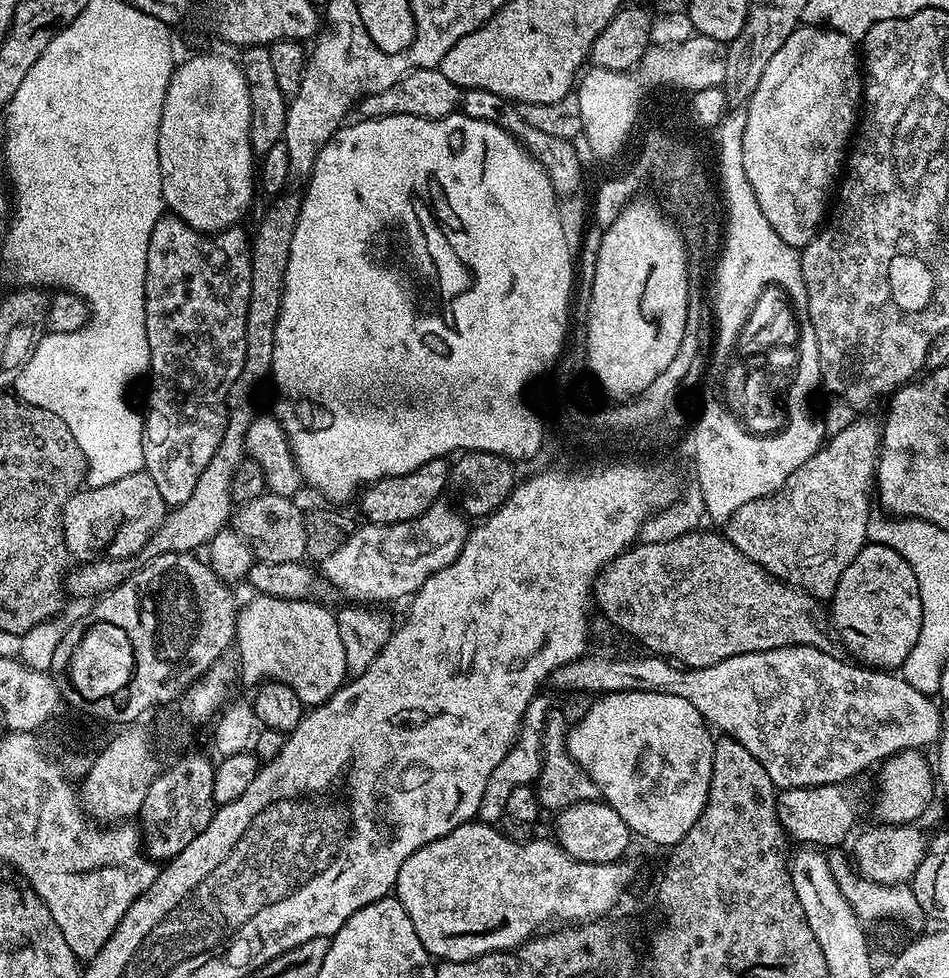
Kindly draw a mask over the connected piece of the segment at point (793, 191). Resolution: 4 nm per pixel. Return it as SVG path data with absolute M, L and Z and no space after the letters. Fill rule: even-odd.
M796 28L794 34L782 42L778 54L770 58L762 82L758 82L754 94L747 97L746 104L746 134L742 134L742 166L746 166L746 178L750 178L750 186L754 186L766 222L774 226L774 234L790 247L802 250L822 227L829 207L828 191L831 188L833 191L841 175L846 149L858 124L858 109L862 104L862 68L858 63L857 45L846 34L833 28Z

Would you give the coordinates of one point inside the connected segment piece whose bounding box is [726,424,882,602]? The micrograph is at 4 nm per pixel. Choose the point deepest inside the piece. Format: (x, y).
(808, 531)

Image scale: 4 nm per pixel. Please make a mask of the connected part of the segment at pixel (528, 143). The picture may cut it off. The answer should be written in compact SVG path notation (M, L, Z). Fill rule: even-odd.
M467 89L462 96L462 112L463 115L475 120L495 122L498 127L505 128L511 136L515 136L517 141L527 149L532 159L543 168L545 176L550 178L552 189L556 191L562 230L567 234L569 244L579 245L580 235L584 232L584 196L580 193L580 156L576 153L577 145L570 140L542 134L542 130L534 130L534 126L525 122L523 111L515 103L501 102L498 94L490 94L486 90Z

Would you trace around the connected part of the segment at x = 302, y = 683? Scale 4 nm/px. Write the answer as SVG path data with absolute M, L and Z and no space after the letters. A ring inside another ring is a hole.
M273 596L251 597L248 605L236 613L234 646L240 650L240 668L248 680L275 682L290 686L305 707L313 708L328 701L349 679L346 666L346 649L342 647L342 634L338 634L336 612L315 604L315 599L283 600Z

